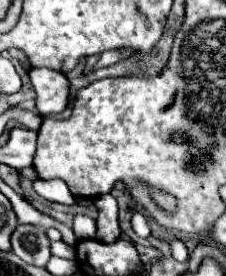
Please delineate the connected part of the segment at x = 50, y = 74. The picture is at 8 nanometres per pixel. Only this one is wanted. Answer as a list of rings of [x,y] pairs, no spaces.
[[[53,69],[29,71],[35,87],[36,108],[41,115],[61,113],[69,105],[69,79]]]

